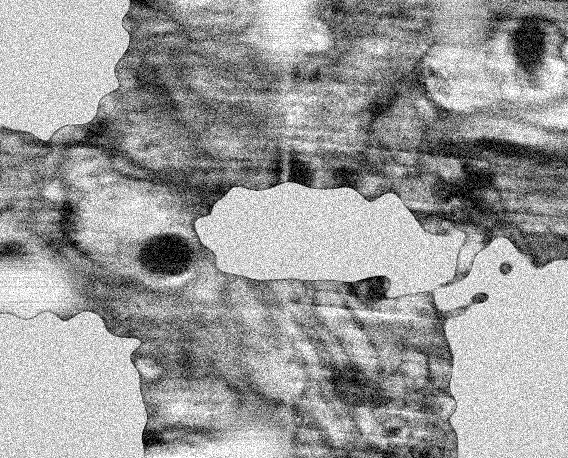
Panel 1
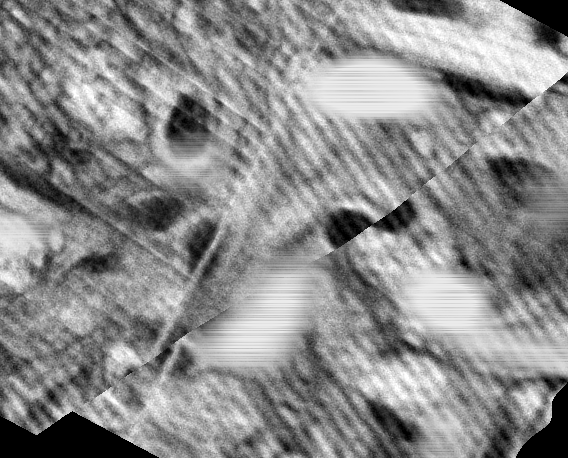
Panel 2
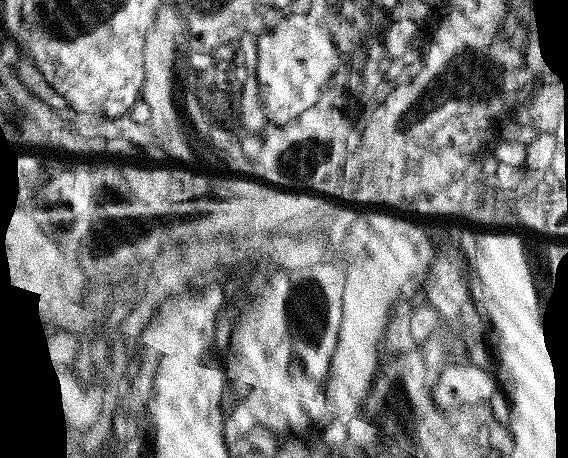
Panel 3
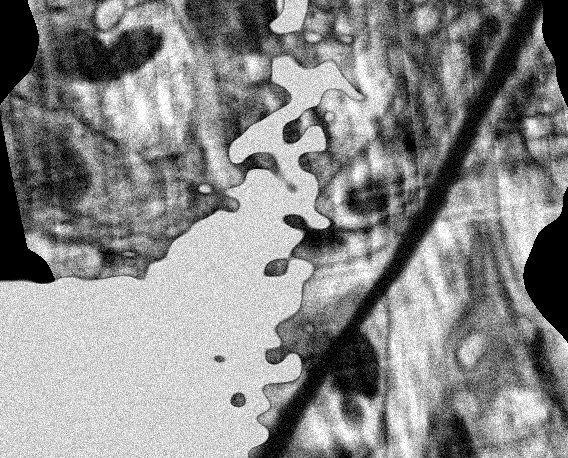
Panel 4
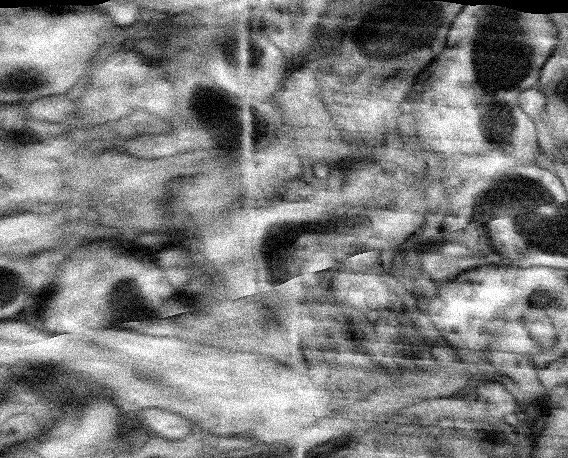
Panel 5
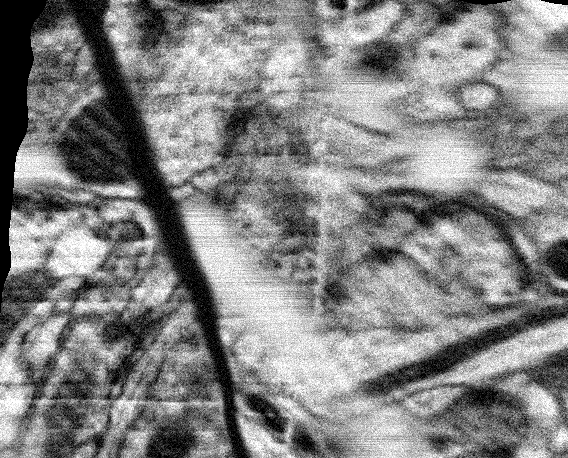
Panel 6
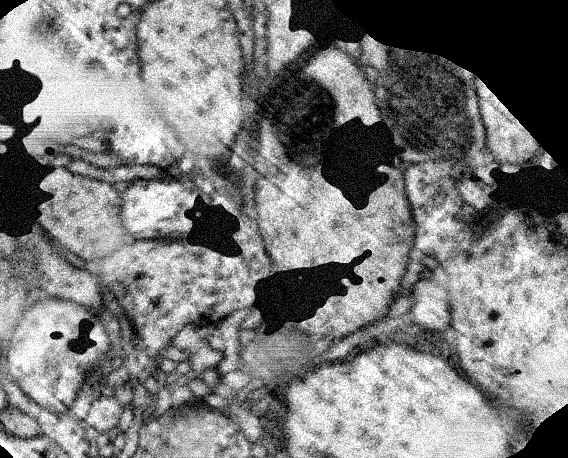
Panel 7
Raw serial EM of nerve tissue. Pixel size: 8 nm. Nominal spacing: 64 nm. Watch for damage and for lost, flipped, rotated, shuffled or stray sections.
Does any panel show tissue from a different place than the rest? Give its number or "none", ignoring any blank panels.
7

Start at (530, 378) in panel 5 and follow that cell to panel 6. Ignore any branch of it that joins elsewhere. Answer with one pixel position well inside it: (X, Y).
(156, 286)

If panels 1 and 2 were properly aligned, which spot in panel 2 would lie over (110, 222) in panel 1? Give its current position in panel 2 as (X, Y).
(421, 264)

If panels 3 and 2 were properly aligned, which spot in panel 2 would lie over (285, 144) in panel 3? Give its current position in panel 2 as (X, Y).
(165, 140)

